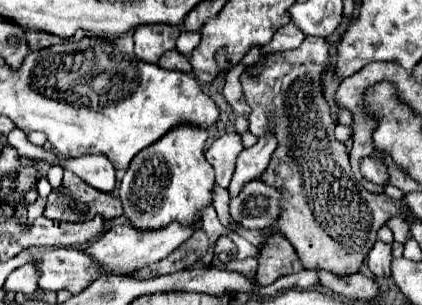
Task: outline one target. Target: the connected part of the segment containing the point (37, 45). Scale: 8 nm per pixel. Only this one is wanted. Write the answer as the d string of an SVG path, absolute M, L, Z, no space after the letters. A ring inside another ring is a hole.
M30 30L28 32L28 46L30 46L30 50L48 48L48 46L54 46L58 42L64 42L64 40L60 36L54 36L54 34L48 34L48 32L42 32L42 30Z

